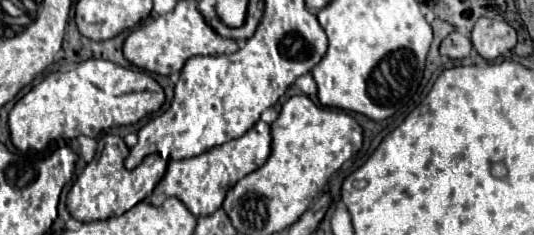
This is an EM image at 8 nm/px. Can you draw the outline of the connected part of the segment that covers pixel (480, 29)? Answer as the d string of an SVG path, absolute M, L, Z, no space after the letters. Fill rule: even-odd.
M479 18L471 30L471 44L485 60L495 60L513 50L517 32L503 18Z

